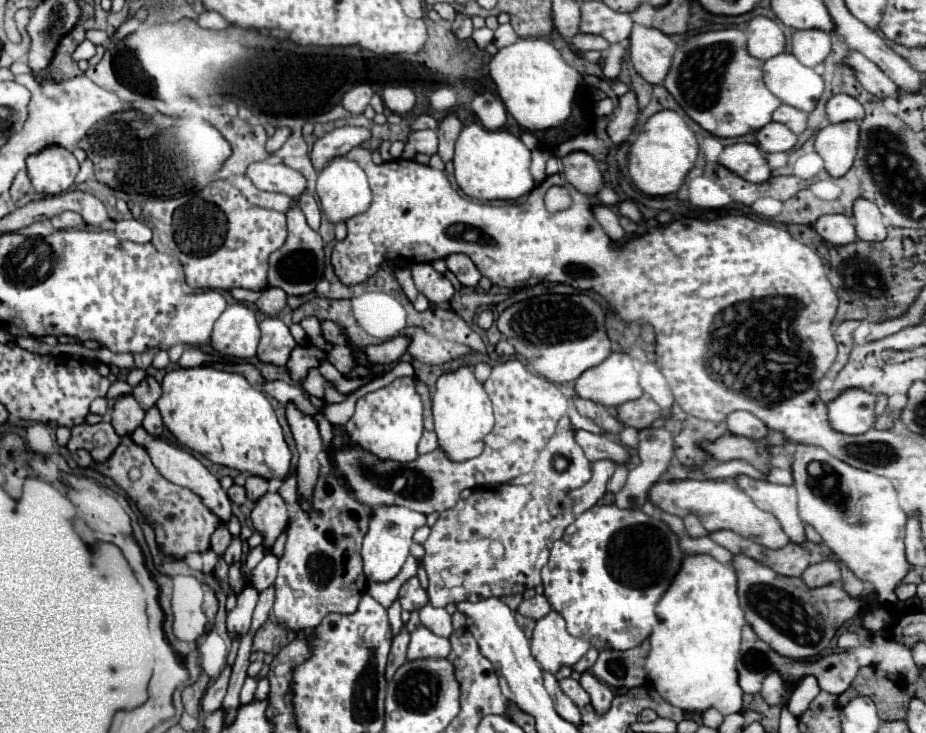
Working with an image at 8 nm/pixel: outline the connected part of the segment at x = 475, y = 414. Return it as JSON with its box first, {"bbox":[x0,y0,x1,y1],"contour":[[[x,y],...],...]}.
{"bbox":[433,366,493,462],"contour":[[[461,366],[455,372],[443,374],[433,392],[433,420],[439,448],[449,460],[463,462],[475,458],[485,448],[485,436],[493,430],[493,408],[487,392],[475,380],[473,368]]]}

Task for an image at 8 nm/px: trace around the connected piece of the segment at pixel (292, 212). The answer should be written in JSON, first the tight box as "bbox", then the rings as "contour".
{"bbox":[269,206,323,296],"contour":[[[291,206],[287,210],[287,228],[289,228],[289,236],[285,240],[285,244],[271,254],[269,258],[269,286],[277,286],[281,290],[285,290],[289,296],[303,296],[315,290],[317,282],[323,278],[323,240],[319,236],[319,232],[311,230],[303,212],[299,210],[299,206]]]}

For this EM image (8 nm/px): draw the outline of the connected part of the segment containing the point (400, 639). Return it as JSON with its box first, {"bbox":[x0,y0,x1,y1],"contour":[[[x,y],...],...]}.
{"bbox":[387,630,409,682],"contour":[[[403,630],[399,636],[393,638],[393,646],[391,646],[389,660],[387,660],[387,682],[391,680],[395,670],[401,664],[405,664],[405,660],[407,660],[407,644],[409,644],[409,632],[407,630]]]}

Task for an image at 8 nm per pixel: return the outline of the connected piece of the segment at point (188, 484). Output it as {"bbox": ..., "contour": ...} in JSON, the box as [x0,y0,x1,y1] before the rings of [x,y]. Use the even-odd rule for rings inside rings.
{"bbox":[133,426,233,524],"contour":[[[141,426],[133,432],[133,440],[149,450],[149,456],[151,456],[155,468],[159,470],[159,474],[161,474],[163,478],[167,478],[169,482],[179,484],[179,486],[185,486],[185,488],[189,488],[191,492],[195,492],[195,494],[201,498],[201,502],[203,502],[223,524],[227,524],[227,522],[231,520],[231,516],[233,516],[233,512],[231,512],[231,500],[229,500],[227,494],[223,492],[219,480],[217,480],[189,450],[185,450],[185,448],[181,448],[181,446],[175,446],[175,444],[169,444],[169,442],[165,442],[165,440],[161,440],[161,438],[153,438],[153,436],[147,434]]]}

